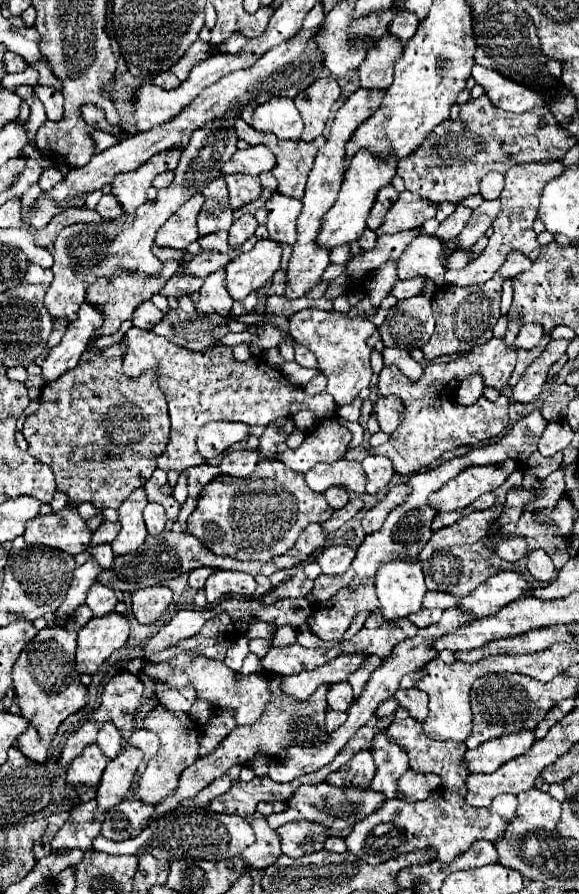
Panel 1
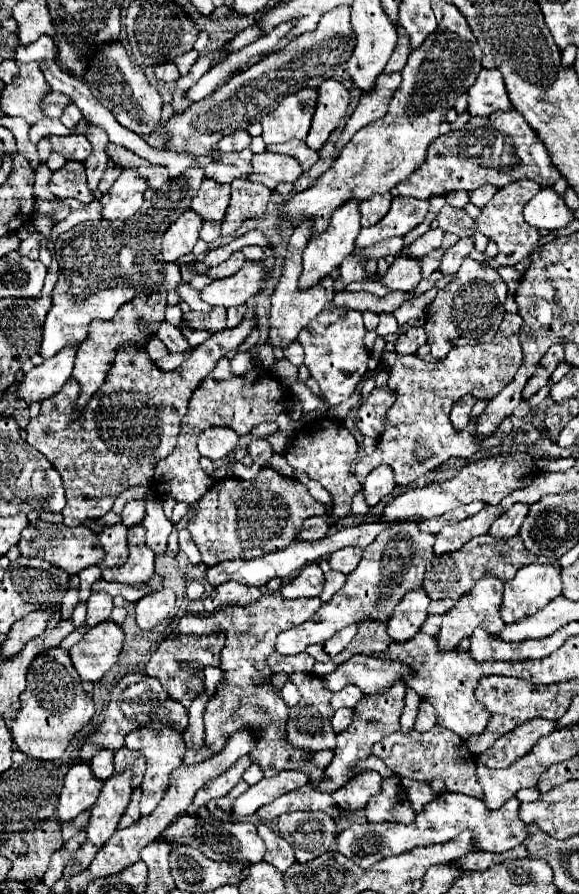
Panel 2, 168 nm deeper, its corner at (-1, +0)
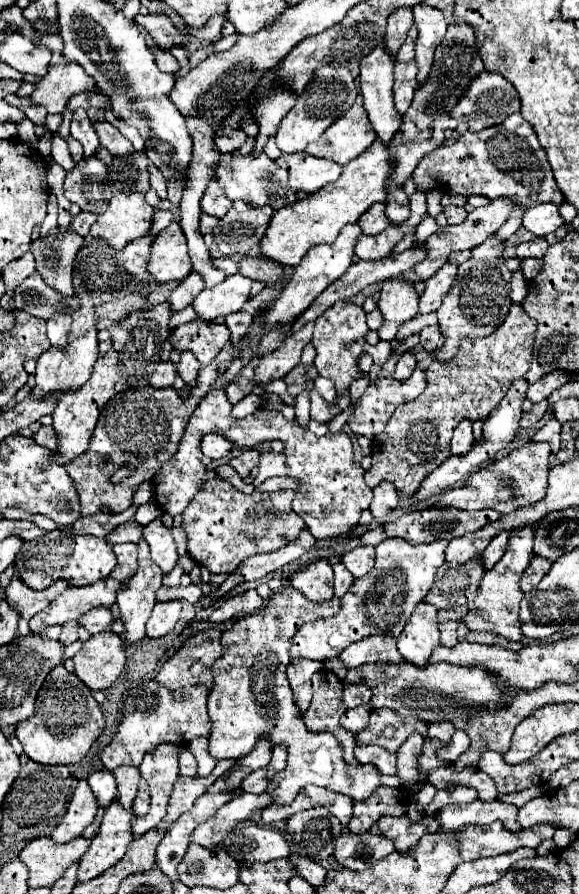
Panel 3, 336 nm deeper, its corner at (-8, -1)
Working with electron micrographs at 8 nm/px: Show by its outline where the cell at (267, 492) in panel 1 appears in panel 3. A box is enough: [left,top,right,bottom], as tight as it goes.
[182,478,304,574]

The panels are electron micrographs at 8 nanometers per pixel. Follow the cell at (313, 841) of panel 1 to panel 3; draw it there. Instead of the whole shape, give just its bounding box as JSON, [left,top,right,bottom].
[284,812,342,862]

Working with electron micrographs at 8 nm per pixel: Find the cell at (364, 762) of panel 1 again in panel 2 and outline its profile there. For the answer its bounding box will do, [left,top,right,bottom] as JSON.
[333,771,381,811]

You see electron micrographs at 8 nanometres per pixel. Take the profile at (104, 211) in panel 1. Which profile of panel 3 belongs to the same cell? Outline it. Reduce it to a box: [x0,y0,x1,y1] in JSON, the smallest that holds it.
[70,212,98,236]

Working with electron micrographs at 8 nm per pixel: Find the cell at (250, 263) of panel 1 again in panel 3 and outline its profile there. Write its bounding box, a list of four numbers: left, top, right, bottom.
[192,274,252,322]

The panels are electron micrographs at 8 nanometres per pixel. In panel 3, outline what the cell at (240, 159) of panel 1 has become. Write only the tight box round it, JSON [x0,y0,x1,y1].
[276,152,342,194]

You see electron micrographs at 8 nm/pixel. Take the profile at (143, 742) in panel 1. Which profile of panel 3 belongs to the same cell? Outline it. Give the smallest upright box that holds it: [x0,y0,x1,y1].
[114,766,140,810]

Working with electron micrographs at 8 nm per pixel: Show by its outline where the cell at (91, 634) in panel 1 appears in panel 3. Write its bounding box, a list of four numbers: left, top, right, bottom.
[74,632,126,690]

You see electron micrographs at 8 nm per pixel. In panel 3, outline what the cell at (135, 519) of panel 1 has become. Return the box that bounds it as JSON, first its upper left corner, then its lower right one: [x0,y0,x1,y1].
[118,540,162,644]

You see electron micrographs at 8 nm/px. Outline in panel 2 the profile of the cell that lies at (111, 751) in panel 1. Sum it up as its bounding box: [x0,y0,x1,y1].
[91,749,115,781]

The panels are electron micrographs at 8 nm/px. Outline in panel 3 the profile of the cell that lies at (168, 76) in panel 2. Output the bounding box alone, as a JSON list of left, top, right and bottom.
[154,50,180,74]

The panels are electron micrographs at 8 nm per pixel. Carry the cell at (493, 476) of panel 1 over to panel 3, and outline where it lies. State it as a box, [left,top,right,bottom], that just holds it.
[436,442,552,514]

